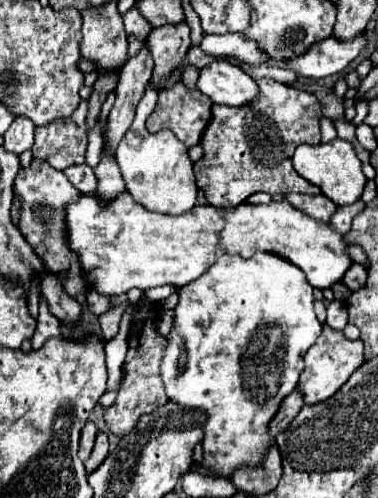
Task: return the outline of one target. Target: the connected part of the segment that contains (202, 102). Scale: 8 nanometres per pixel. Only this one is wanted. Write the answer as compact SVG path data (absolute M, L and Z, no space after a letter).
M177 82L165 90L159 92L159 100L157 106L153 110L153 114L147 118L147 130L149 132L159 132L159 130L171 130L187 148L199 144L209 120L211 120L211 106L213 102L209 100L209 96L205 96L203 92L197 90L189 90L185 88L183 82Z

